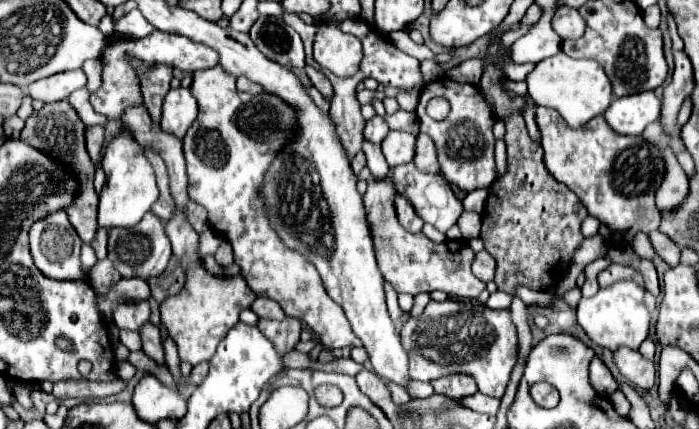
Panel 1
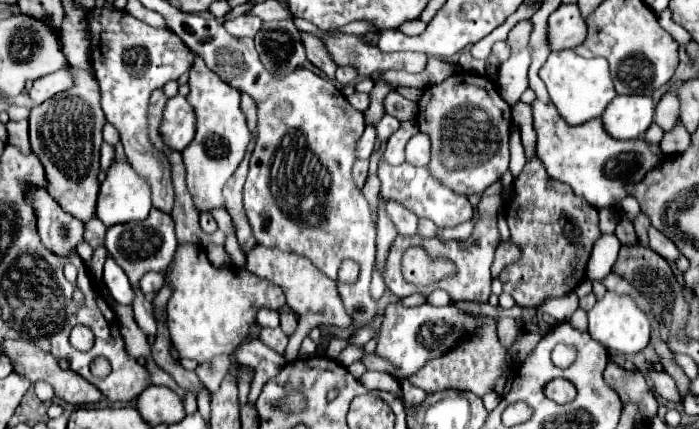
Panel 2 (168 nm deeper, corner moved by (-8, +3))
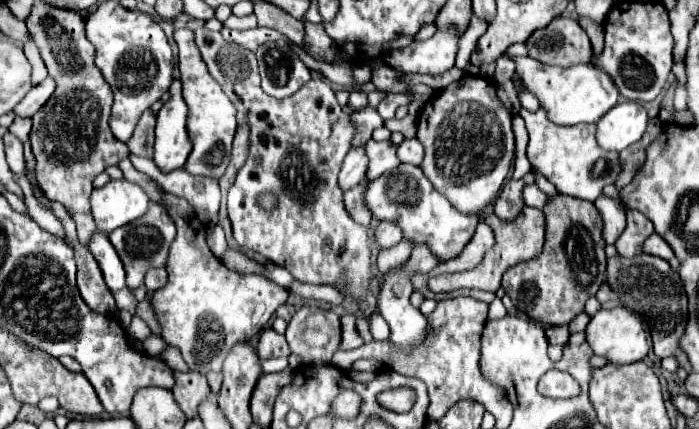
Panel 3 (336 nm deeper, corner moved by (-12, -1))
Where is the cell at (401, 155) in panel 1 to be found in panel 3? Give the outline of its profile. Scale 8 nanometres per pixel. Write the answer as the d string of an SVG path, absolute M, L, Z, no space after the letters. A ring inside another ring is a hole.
M370 140L368 144L364 144L364 150L368 154L368 170L366 170L366 178L374 180L378 176L382 176L384 172L394 170L400 160L396 156L396 146L386 140L386 142L376 142Z

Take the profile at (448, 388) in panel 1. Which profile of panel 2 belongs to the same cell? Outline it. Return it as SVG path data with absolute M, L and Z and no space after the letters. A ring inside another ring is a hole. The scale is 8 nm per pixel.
M474 314L474 318L476 316L480 318L482 334L476 336L476 338L470 338L468 342L462 342L458 348L454 348L452 352L444 354L442 358L430 360L418 374L408 378L414 386L426 390L428 394L452 388L452 390L468 390L468 392L474 392L476 396L484 396L486 392L494 390L494 382L502 374L502 370L508 366L506 348L498 342L494 320L490 316Z

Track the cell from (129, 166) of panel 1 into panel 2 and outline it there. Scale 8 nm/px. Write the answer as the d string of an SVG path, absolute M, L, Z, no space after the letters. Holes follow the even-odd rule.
M114 160L106 180L100 186L96 216L104 222L104 226L112 226L112 224L124 224L132 220L144 220L150 208L152 208L152 194L148 182L138 172L134 172L134 168L126 160Z

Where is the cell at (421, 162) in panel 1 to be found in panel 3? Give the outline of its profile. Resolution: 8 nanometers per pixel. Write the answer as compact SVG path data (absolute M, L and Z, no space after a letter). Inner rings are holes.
M404 138L404 142L398 144L396 154L398 154L400 162L408 162L408 164L420 166L420 162L424 158L424 148L416 138Z

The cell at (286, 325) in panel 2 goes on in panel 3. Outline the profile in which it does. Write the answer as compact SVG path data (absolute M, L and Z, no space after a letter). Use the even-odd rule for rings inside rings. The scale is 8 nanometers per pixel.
M304 304L286 328L290 350L302 358L304 364L324 366L340 350L342 330L340 318L332 310Z

